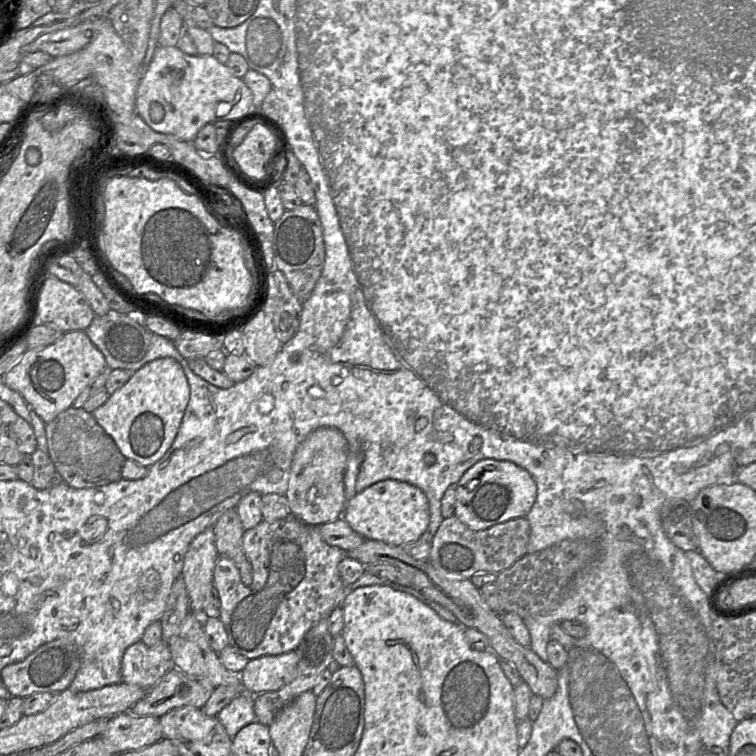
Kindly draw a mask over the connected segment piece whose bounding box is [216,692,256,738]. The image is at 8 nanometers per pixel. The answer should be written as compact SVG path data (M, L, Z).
M241 692L216 715L216 718L233 738L244 726L256 721L254 696Z

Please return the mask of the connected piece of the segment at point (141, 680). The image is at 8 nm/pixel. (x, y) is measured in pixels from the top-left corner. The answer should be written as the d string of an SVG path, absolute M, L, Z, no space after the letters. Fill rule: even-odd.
M161 640L155 646L148 647L139 641L129 646L123 654L122 682L149 690L173 667L167 643Z

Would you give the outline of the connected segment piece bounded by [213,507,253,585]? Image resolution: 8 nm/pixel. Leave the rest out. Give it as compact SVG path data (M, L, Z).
M236 507L227 510L213 528L219 556L232 560L240 572L242 582L246 585L251 584L252 566L242 549L242 538L245 530Z

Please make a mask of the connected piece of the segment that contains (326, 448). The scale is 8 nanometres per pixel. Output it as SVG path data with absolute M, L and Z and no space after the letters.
M334 427L317 428L299 444L285 493L292 516L310 526L321 526L342 517L347 504L344 474L348 455L349 444L344 434Z

